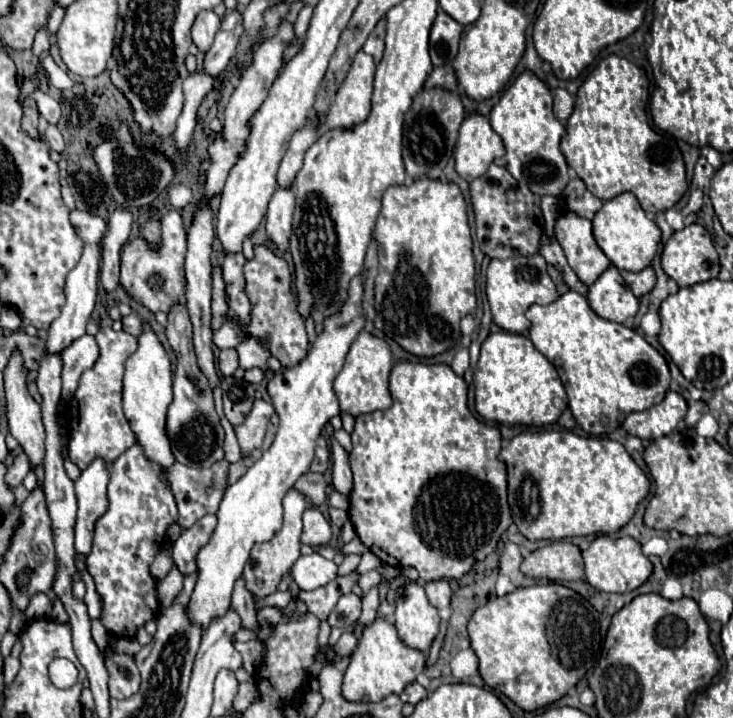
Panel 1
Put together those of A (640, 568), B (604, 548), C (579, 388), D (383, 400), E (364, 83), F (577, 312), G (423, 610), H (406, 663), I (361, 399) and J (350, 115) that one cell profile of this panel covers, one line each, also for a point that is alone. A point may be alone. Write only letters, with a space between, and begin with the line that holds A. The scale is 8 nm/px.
A B
C F
D I
E J
G
H

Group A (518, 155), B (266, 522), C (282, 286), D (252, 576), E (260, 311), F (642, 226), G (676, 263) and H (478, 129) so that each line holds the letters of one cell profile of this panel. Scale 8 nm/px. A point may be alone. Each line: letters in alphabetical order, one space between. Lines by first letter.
A
B
C E
D
F
G
H

